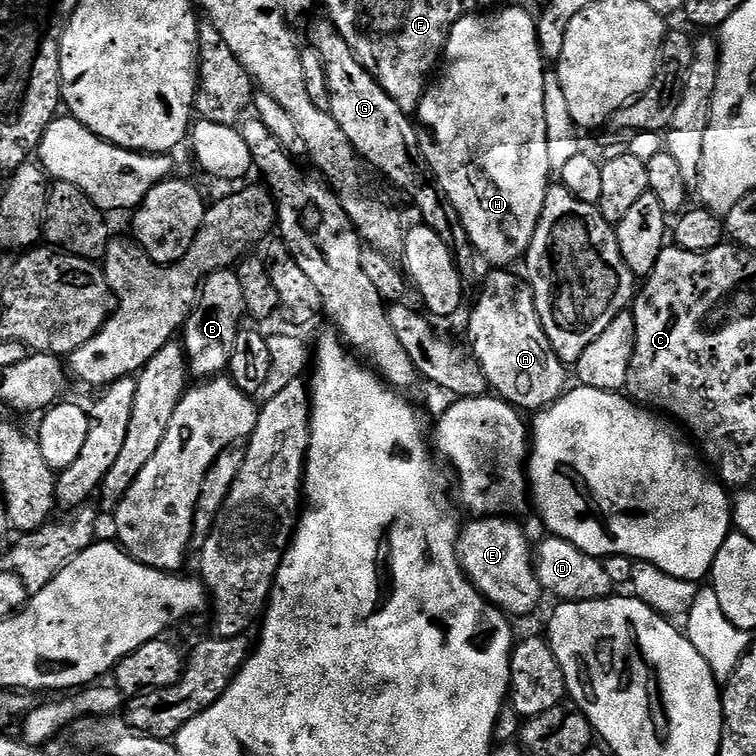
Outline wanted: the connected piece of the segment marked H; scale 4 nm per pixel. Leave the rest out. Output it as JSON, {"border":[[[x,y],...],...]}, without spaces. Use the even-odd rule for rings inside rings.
{"border":[[[527,7],[484,10],[479,14],[463,16],[458,23],[453,24],[442,57],[444,77],[437,84],[435,81],[425,91],[424,96],[420,99],[420,106],[414,113],[420,127],[420,149],[422,154],[430,166],[430,170],[436,176],[436,182],[440,185],[440,189],[448,197],[448,201],[454,206],[456,213],[460,215],[460,221],[466,230],[468,241],[486,257],[489,265],[500,270],[511,269],[515,260],[523,261],[527,257],[528,247],[534,238],[534,230],[538,226],[538,218],[542,214],[542,202],[546,202],[546,190],[550,187],[550,165],[547,162],[546,113],[543,106],[543,86],[546,75],[546,68],[544,67],[546,67],[546,61],[540,51],[540,43],[536,37],[537,17],[535,15],[531,16],[528,11]]]}

